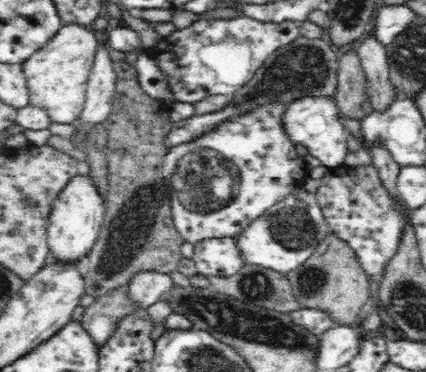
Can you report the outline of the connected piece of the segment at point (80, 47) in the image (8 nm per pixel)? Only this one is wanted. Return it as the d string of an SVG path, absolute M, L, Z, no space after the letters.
M74 24L63 25L45 47L23 63L32 105L46 110L54 123L79 123L86 105L87 81L98 40L98 33L94 29Z

